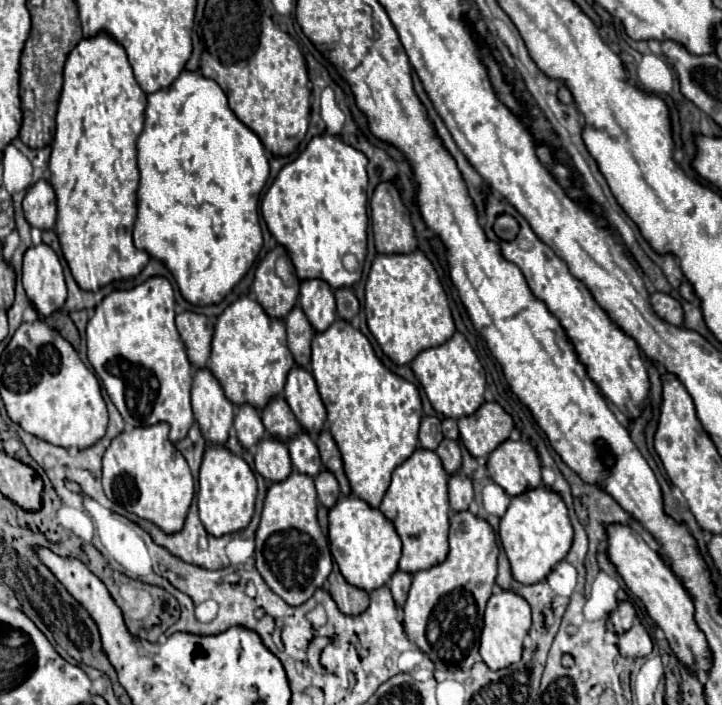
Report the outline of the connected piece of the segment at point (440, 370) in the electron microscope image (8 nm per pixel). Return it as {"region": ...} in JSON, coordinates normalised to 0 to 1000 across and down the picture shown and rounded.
{"region":[[[632,470],[618,487],[582,498],[571,509],[568,521],[579,535],[579,540],[584,543],[598,577],[609,589],[629,591],[629,594],[654,589],[670,569],[670,549],[673,549],[670,521],[665,518],[648,481],[637,470]]]}

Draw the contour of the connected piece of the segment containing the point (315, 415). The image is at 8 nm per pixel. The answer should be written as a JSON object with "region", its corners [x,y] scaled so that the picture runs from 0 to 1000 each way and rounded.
{"region":[[[407,518],[399,529],[393,563],[424,614],[438,620],[452,600],[452,577],[440,560],[438,540],[427,523]]]}

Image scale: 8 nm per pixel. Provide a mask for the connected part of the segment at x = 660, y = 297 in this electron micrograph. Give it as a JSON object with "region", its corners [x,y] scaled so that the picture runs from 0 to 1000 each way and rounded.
{"region":[[[906,416],[900,421],[900,430],[906,435],[906,441],[925,458],[945,464],[947,458],[947,438],[942,433],[942,427],[936,427],[934,421],[928,421],[925,416]]]}

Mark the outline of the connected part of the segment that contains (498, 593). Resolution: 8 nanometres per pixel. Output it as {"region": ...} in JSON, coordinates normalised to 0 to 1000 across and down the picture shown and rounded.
{"region":[[[693,833],[684,835],[681,847],[676,850],[673,870],[670,870],[670,892],[665,901],[665,929],[679,949],[695,949],[715,940],[723,932],[723,909],[734,892],[734,858],[712,838],[695,838]]]}

